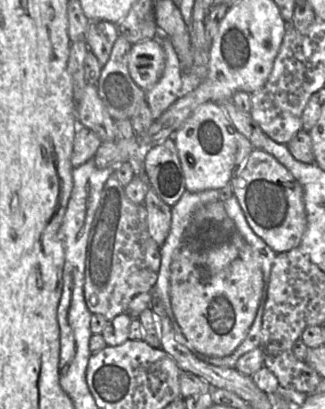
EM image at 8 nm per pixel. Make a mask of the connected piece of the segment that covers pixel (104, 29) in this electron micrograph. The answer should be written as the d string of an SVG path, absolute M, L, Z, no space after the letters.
M103 19L89 20L86 44L97 57L101 68L108 62L113 45L118 37L117 25Z

